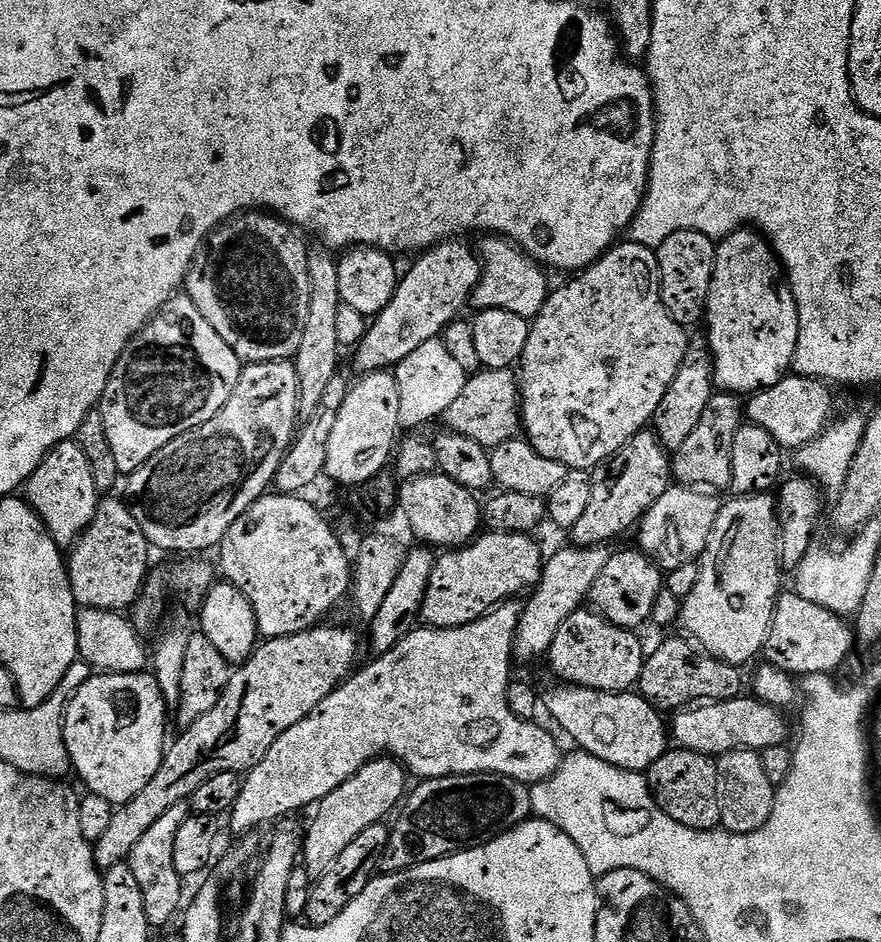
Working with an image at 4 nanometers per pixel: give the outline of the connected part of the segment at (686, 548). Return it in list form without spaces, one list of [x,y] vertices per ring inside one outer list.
[[[668,487],[666,494],[662,494],[662,498],[658,498],[658,502],[654,502],[654,506],[650,506],[650,510],[640,520],[638,525],[638,533],[640,532],[639,551],[646,553],[665,573],[672,572],[678,566],[697,563],[700,557],[704,555],[706,546],[710,542],[714,522],[720,513],[721,501],[715,500],[712,496],[715,495],[699,488]]]

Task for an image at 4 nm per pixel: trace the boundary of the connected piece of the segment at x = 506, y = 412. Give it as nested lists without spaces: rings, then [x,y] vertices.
[[[485,368],[469,375],[465,389],[442,415],[442,424],[445,429],[474,439],[477,444],[489,450],[513,439],[522,426],[517,375],[511,369],[494,371]]]

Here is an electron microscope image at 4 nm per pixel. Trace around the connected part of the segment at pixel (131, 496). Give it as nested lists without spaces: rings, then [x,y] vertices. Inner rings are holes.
[[[292,360],[241,367],[234,394],[230,394],[226,406],[222,406],[210,422],[166,442],[162,450],[155,452],[137,472],[123,481],[128,509],[132,511],[134,522],[138,522],[142,534],[146,534],[149,545],[164,552],[215,549],[224,541],[226,530],[230,530],[230,526],[234,526],[234,522],[238,522],[238,518],[242,518],[242,514],[246,514],[246,510],[250,510],[250,506],[273,487],[278,466],[282,458],[292,451],[297,439],[296,419],[301,419],[301,416],[298,374]]]

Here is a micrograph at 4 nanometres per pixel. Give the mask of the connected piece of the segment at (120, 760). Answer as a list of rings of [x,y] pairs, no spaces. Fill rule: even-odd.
[[[147,671],[92,675],[76,691],[64,715],[66,750],[72,759],[75,775],[80,775],[81,782],[85,784],[83,787],[94,794],[102,794],[102,798],[114,806],[128,804],[130,798],[135,798],[150,783],[150,778],[158,774],[158,766],[162,766],[166,751],[164,723],[167,720],[170,720],[169,705],[162,698],[156,677]]]

